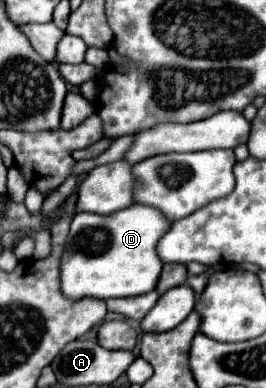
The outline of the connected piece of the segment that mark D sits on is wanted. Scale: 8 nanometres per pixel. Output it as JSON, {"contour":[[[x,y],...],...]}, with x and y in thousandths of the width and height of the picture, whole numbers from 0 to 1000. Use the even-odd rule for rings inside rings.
{"contour":[[[492,528],[417,554],[289,549],[267,570],[259,626],[229,662],[229,750],[259,771],[365,765],[508,765],[583,745],[613,673],[590,657],[590,616],[605,616],[643,570],[575,534]]]}

